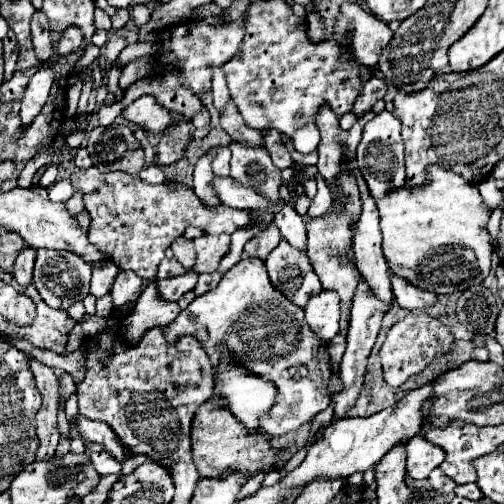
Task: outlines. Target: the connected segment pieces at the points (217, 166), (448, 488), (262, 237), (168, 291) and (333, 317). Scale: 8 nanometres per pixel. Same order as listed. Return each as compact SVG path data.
M223 146L221 152L217 154L217 158L213 160L213 172L217 176L227 176L229 174L229 160L231 160L231 152L227 146Z
M435 468L431 474L429 474L429 484L435 488L435 490L439 490L439 492L443 492L443 494L449 494L449 492L453 492L453 488L457 486L449 476L445 476L439 468Z
M271 224L269 228L265 228L263 232L259 232L257 236L253 236L253 238L247 242L247 246L245 246L245 250L243 250L243 258L247 258L247 256L257 256L257 258L265 260L267 254L279 244L279 240L281 240L281 232L279 232L279 228L277 228L275 224Z
M185 272L185 274L175 276L175 278L157 280L157 288L159 288L159 294L161 294L165 300L177 302L185 292L193 290L193 286L197 284L197 278L199 278L197 272Z
M323 290L311 298L305 306L305 320L321 340L329 342L339 332L339 296Z

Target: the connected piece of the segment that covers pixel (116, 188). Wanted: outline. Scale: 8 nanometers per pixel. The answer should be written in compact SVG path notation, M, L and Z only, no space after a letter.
M95 166L83 170L75 168L71 174L71 182L75 188L79 188L85 194L85 210L91 216L91 226L89 226L89 242L97 246L105 256L109 256L121 270L133 270L137 276L143 280L153 280L159 262L165 256L165 250L169 244L179 238L187 226L197 226L207 234L231 234L241 226L247 226L251 222L249 212L237 210L237 208L227 208L223 204L219 206L207 206L197 198L197 194L183 182L173 182L173 184L145 184L141 178L133 178L125 172L107 172L101 174Z

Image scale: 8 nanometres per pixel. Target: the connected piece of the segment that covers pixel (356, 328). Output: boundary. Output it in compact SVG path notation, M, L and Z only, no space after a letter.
M361 280L361 284L357 286L357 292L355 292L355 300L353 300L353 306L351 306L351 322L349 322L349 332L347 332L347 350L343 354L343 360L341 360L341 370L339 370L339 380L343 384L343 388L339 392L335 392L331 396L331 406L333 406L333 416L335 420L343 418L353 406L355 402L359 400L359 394L363 390L363 384L365 384L365 372L367 372L367 358L369 358L369 352L375 344L375 338L379 334L379 326L381 326L381 318L383 314L387 312L389 308L379 302L373 292L369 290L369 286Z

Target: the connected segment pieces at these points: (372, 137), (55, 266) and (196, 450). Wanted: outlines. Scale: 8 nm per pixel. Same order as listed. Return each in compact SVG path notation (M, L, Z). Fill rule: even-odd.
M387 110L375 114L371 122L363 128L363 138L357 146L357 164L363 174L373 198L385 196L391 188L405 184L405 164L403 164L403 140L401 140L401 122Z
M41 248L37 250L37 260L33 268L33 286L41 294L47 306L69 310L75 302L83 300L89 294L89 282L91 282L91 266L81 258L75 256L75 252L55 252Z
M211 400L203 402L199 406L199 412L195 412L191 424L191 450L199 474L207 478L225 476L227 472L231 472L231 468L243 470L247 474L255 474L257 470L271 470L279 466L279 460L275 458L275 450L269 446L269 436L265 434L249 436L245 426L239 424L229 410L215 408Z

